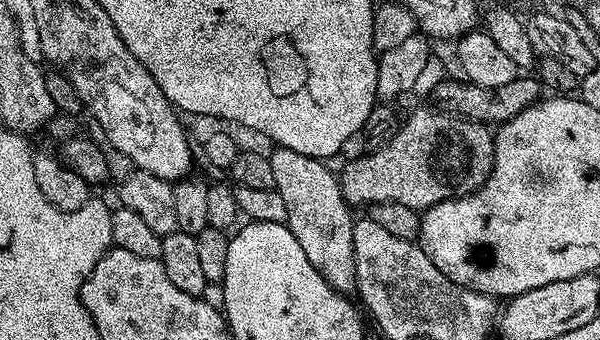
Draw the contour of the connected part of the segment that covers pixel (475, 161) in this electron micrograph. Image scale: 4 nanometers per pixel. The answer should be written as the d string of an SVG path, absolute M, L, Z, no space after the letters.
M443 109L416 111L401 122L395 137L382 149L368 151L361 159L348 163L339 172L340 188L345 201L353 208L367 208L373 203L398 203L410 205L410 209L425 212L429 207L447 199L479 192L490 177L496 160L496 141L493 132L485 124L474 119L462 119Z

